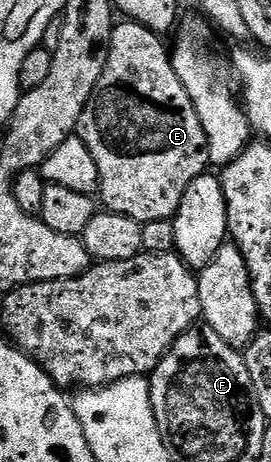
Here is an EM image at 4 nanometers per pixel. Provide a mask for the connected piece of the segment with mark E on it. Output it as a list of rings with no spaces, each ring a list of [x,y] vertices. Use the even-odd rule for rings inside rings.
[[[120,21],[112,28],[112,40],[108,46],[108,56],[106,57],[106,69],[86,105],[86,109],[80,118],[78,134],[81,141],[90,149],[94,161],[98,161],[98,173],[100,174],[100,189],[98,199],[107,210],[118,213],[122,217],[130,217],[134,221],[146,224],[150,221],[162,221],[163,219],[173,220],[178,213],[178,205],[182,205],[182,197],[186,197],[186,189],[190,189],[190,181],[194,181],[198,176],[205,174],[209,170],[208,162],[208,138],[202,129],[202,121],[198,121],[198,109],[186,93],[186,85],[178,77],[178,73],[172,64],[170,51],[164,48],[164,43],[157,32],[152,31],[146,25],[135,21]]]

